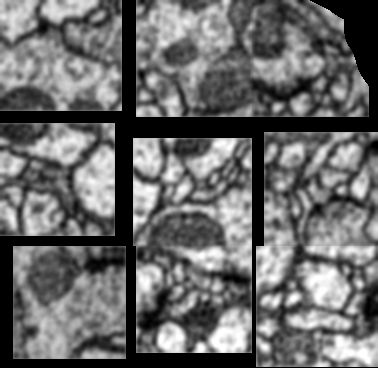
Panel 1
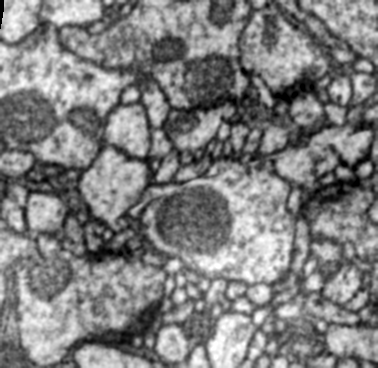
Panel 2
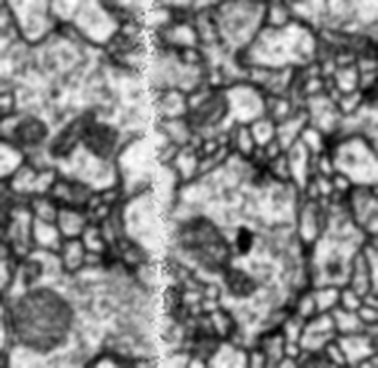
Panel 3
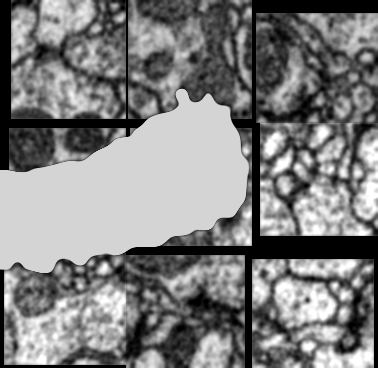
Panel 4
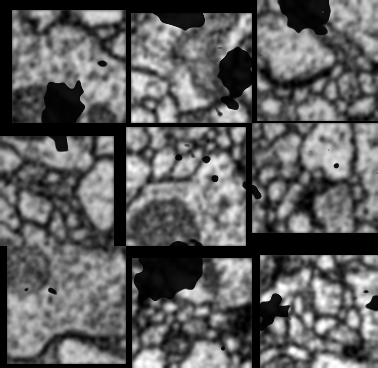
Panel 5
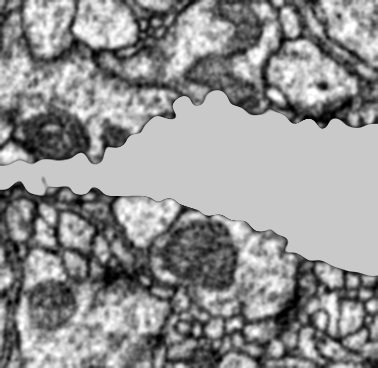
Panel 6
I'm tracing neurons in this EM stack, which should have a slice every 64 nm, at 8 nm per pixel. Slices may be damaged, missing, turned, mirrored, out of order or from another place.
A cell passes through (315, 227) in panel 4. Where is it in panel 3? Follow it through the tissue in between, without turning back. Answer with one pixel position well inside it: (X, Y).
(375, 216)

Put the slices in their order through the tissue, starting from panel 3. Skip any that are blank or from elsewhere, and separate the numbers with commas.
3, 5, 6, 2, 1, 4

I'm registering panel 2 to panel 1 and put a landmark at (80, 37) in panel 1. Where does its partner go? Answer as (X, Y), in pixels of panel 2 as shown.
(78, 41)

